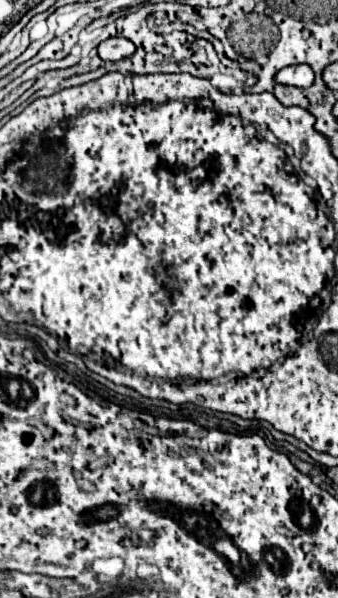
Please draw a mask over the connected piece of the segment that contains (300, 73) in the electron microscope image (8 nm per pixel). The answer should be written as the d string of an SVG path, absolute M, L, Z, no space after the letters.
M300 64L300 66L286 66L280 72L276 72L274 80L284 86L298 86L298 88L308 88L314 82L314 72L310 66Z

